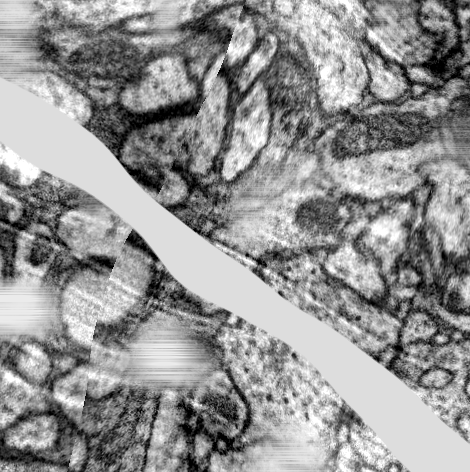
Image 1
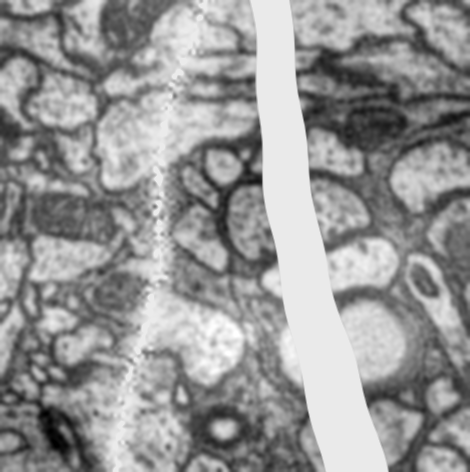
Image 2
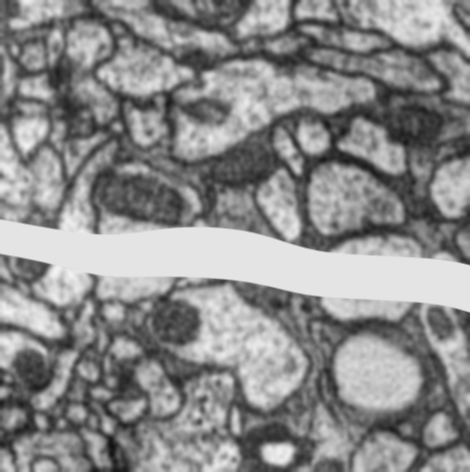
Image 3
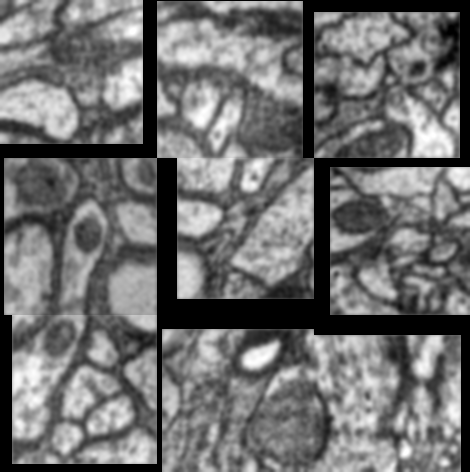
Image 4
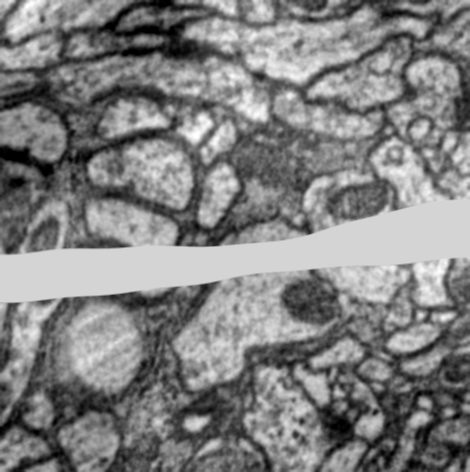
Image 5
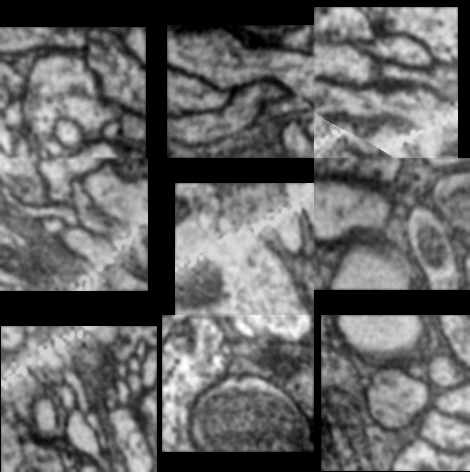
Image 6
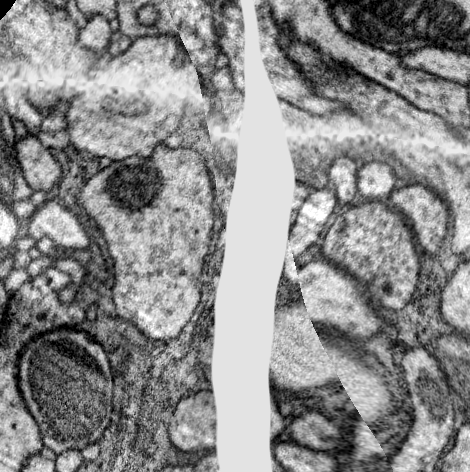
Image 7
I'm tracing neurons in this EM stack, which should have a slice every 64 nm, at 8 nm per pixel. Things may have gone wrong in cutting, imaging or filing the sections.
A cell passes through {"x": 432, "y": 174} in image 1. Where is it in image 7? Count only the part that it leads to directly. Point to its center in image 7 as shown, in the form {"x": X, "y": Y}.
{"x": 159, "y": 66}

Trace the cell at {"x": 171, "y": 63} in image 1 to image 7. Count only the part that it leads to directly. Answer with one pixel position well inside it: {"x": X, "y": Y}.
{"x": 427, "y": 212}

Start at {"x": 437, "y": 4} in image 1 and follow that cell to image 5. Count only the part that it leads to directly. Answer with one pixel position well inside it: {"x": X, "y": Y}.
{"x": 439, "y": 96}

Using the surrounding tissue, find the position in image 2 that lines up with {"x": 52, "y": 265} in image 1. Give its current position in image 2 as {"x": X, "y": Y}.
{"x": 412, "y": 295}

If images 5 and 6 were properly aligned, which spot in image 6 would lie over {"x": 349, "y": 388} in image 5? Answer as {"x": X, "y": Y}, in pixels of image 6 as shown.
{"x": 125, "y": 353}

